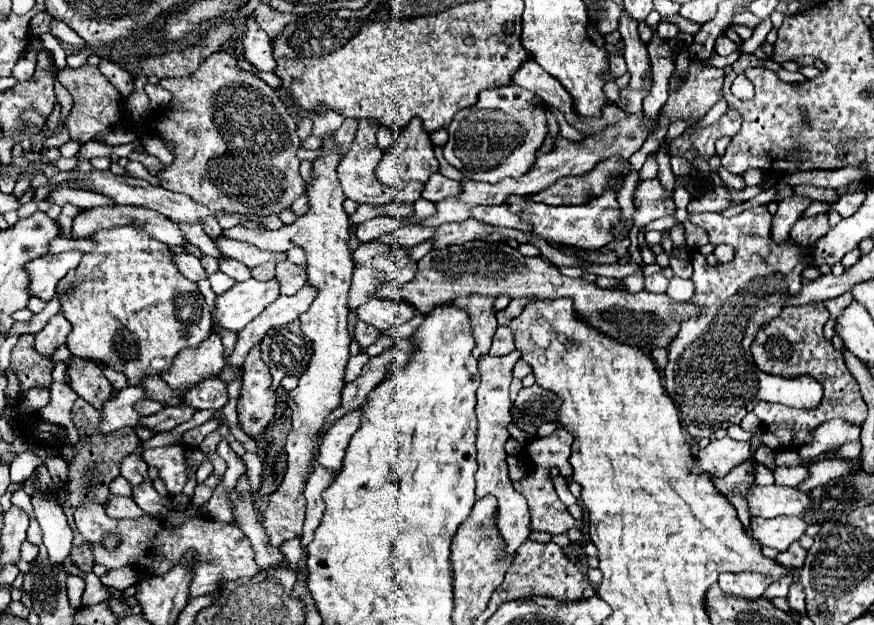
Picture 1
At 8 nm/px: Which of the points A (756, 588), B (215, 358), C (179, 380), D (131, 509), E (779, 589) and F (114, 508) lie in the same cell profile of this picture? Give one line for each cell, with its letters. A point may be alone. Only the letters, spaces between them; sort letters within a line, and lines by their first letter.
A
B C
D F
E

